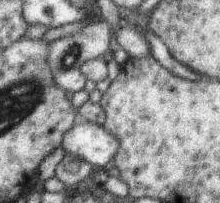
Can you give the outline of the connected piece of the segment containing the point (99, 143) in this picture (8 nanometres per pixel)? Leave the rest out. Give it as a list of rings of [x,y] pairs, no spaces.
[[[79,119],[76,126],[64,135],[61,147],[66,155],[90,163],[97,171],[111,166],[119,149],[119,140],[102,126]]]

